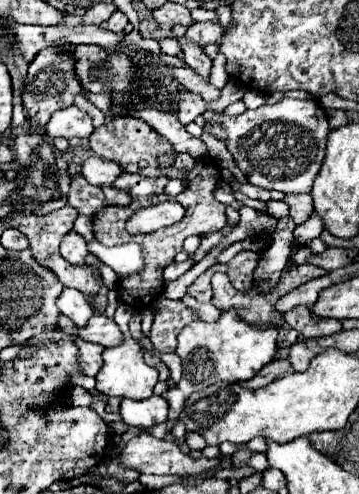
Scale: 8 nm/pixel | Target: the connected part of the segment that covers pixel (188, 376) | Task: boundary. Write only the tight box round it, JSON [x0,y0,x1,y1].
[162,310,278,420]

